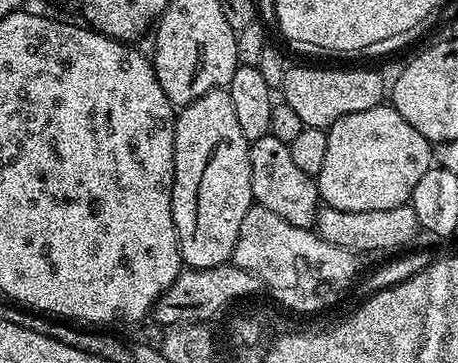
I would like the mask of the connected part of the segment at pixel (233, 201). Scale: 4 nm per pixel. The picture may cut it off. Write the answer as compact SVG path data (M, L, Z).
M226 88L208 90L196 102L185 105L174 122L174 185L172 186L172 218L178 235L178 249L183 265L191 268L215 268L233 257L240 222L254 204L252 170L250 169L251 141L244 138L236 119L236 109Z

